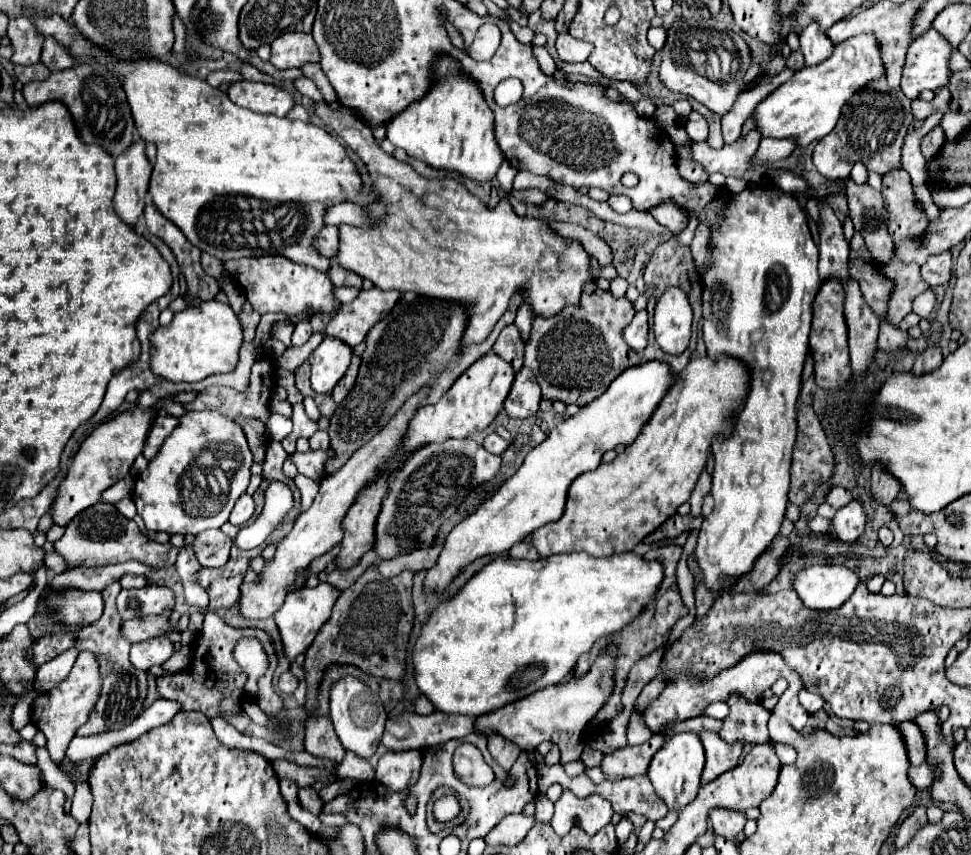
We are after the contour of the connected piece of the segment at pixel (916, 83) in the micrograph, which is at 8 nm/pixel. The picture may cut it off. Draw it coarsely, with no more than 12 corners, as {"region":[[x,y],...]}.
{"region":[[936,29],[912,41],[902,69],[902,91],[948,85],[954,49]]}

